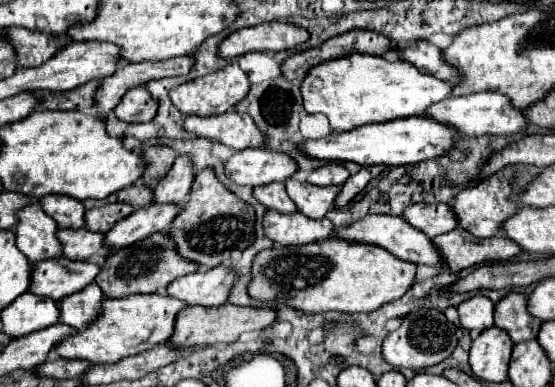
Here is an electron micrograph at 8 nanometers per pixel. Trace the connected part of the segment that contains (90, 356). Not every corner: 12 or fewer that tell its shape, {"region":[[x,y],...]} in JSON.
{"region":[[104,298],[56,344],[66,360],[112,364],[172,336],[184,302]]}

